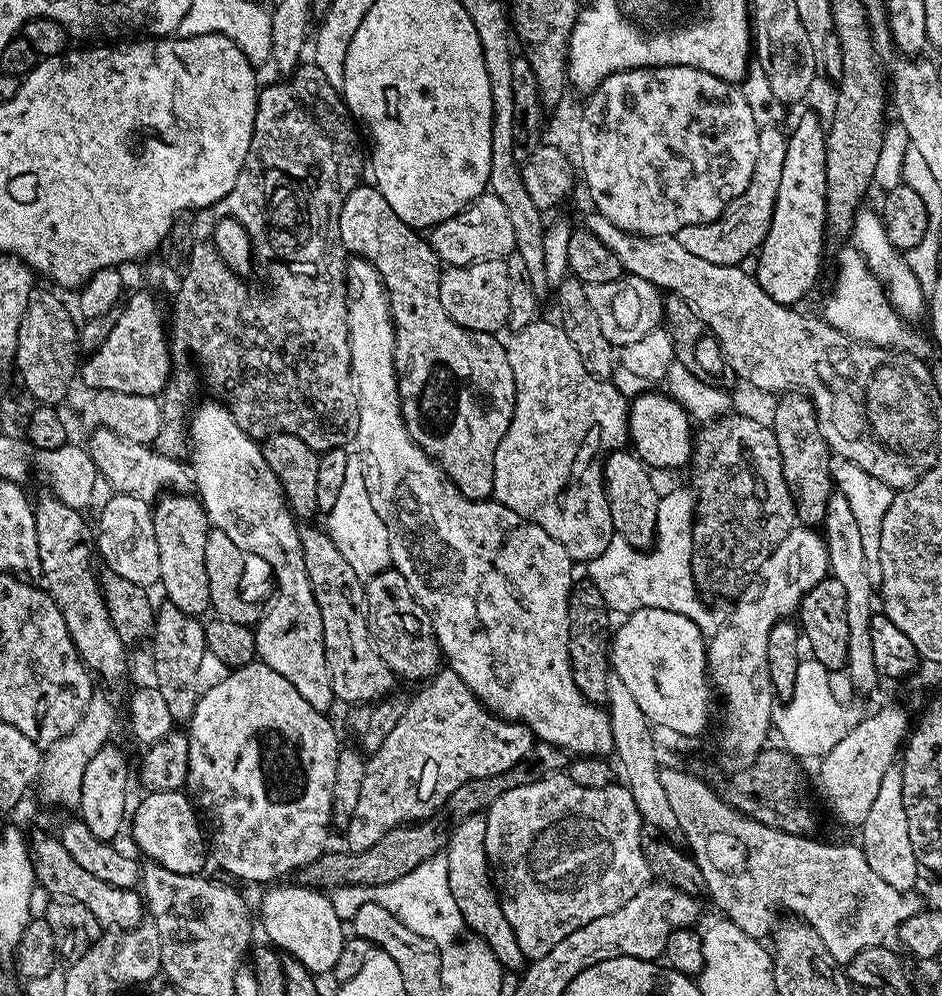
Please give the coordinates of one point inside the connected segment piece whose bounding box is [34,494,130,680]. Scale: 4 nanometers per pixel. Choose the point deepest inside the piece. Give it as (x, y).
(65, 541)

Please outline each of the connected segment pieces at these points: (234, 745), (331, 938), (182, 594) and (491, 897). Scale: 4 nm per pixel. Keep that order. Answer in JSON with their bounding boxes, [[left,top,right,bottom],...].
[[186,662,342,885],[260,882,346,973],[152,494,212,618],[446,814,526,970]]

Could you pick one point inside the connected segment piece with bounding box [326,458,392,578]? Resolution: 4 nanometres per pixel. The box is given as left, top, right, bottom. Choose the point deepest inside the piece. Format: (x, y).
(353, 525)

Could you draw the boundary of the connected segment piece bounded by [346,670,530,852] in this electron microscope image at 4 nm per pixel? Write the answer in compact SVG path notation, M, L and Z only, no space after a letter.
M440 670L421 688L424 689L412 701L407 701L394 730L386 734L386 742L382 742L380 749L367 757L361 797L358 798L357 809L354 810L346 831L346 848L349 852L366 850L390 830L435 816L448 801L450 794L458 790L458 786L478 778L497 776L526 755L525 749L520 747L529 743L529 733L519 723L493 716L473 694L470 686L466 686L466 682L458 678L458 674Z

